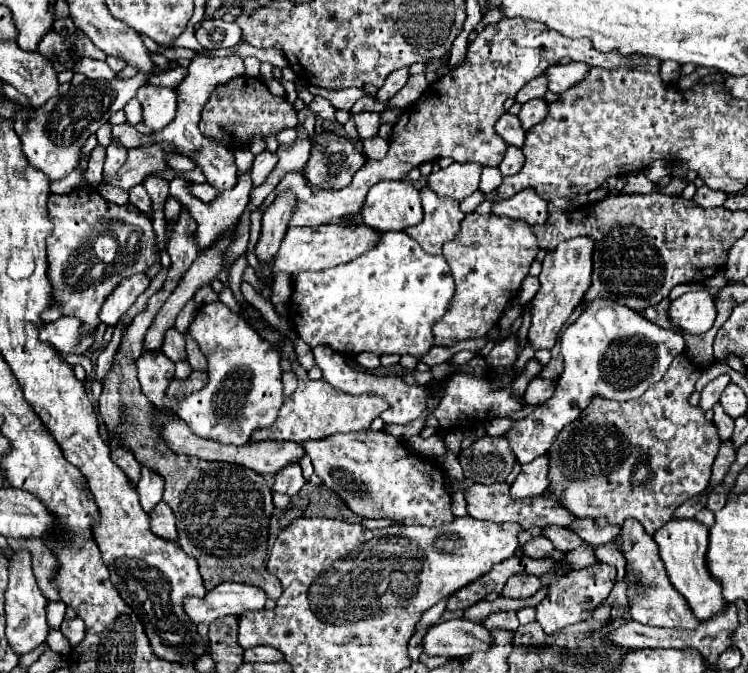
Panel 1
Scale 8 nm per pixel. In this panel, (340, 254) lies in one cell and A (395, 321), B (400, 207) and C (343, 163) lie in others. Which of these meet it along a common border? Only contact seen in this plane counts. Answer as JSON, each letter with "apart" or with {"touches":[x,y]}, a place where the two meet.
{"A":{"touches":[340,264]},"B":{"touches":[371,227]},"C":"apart"}

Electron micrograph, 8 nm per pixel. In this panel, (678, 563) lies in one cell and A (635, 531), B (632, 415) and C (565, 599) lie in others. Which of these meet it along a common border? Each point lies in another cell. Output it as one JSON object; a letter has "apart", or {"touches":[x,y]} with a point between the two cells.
{"A":{"touches":[669,579]},"B":{"touches":[662,526]},"C":"apart"}

